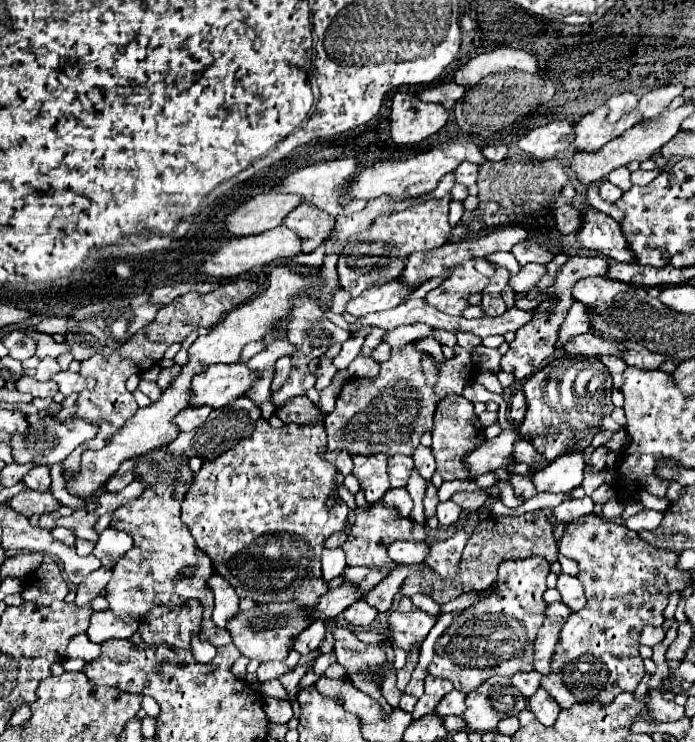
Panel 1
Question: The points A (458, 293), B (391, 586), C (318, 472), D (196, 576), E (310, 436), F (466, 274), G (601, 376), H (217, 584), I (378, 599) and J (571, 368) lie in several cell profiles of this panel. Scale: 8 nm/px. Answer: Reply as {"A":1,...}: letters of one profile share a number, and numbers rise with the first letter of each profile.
{"A":1,"B":2,"C":3,"D":4,"E":3,"F":1,"G":5,"H":6,"I":2,"J":5}

